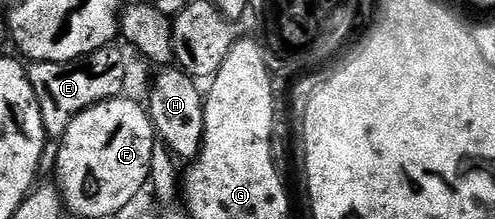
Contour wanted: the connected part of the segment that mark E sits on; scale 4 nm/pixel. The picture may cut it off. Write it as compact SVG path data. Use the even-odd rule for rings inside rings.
M108 46L79 60L64 64L35 62L27 68L27 77L37 94L37 106L41 106L41 122L48 137L62 138L69 122L77 118L89 106L124 95L127 84L127 60L116 46Z

